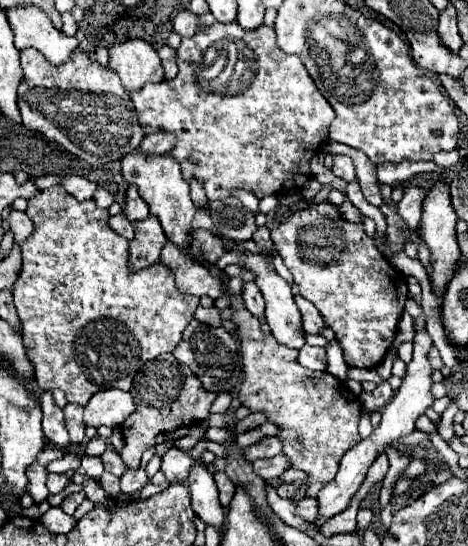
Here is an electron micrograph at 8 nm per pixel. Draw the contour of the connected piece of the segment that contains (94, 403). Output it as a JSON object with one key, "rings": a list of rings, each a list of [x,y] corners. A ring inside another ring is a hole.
{"rings":[[[118,388],[100,390],[84,406],[84,424],[94,428],[100,428],[100,426],[118,428],[134,412],[134,408],[136,404],[130,392],[124,392]]]}

